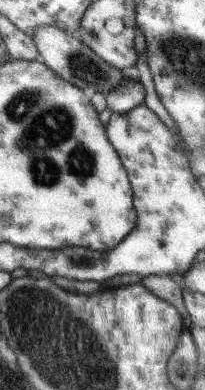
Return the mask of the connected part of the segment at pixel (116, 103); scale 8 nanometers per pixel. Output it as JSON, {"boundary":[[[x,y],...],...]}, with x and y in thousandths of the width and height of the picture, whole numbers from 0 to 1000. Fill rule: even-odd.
{"boundary":[[[610,197],[610,213],[546,236],[522,236],[512,249],[537,285],[605,290],[702,269],[712,233],[678,200]]]}

